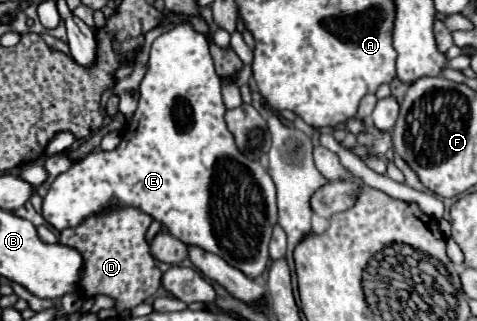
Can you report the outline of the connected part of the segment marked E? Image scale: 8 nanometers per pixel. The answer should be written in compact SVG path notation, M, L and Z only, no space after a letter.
M182 22L178 24L176 28L160 34L152 48L150 48L150 60L148 60L148 68L146 68L146 76L144 80L140 82L140 98L138 98L138 108L136 108L136 114L132 116L132 120L124 126L122 130L122 142L116 150L112 152L102 152L102 150L96 150L92 154L88 154L84 160L80 162L74 162L70 166L70 170L66 170L64 174L60 174L48 188L48 194L44 196L42 200L42 216L44 220L54 226L56 230L66 230L66 228L72 228L72 226L78 226L78 222L82 222L84 218L88 218L90 214L98 214L102 208L108 208L108 204L120 204L120 206L136 206L140 208L142 212L150 214L154 220L160 220L170 234L174 234L176 238L180 238L184 244L194 244L194 246L200 246L220 258L224 258L230 266L242 270L246 276L250 278L258 278L262 276L262 272L266 270L266 264L268 264L268 242L270 242L270 234L272 234L272 228L276 226L276 218L278 218L278 208L276 208L276 190L274 190L274 182L270 178L270 174L260 166L260 162L256 160L250 160L246 158L236 146L234 146L234 138L232 134L228 132L226 128L226 122L224 122L224 104L222 104L222 94L220 94L220 76L216 74L214 70L214 64L212 64L212 56L210 56L210 50L208 50L208 38L200 32L196 32L188 22Z

